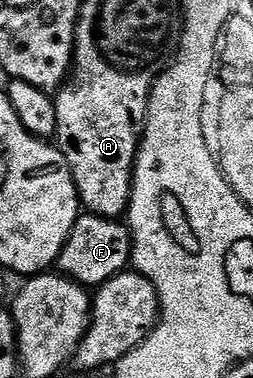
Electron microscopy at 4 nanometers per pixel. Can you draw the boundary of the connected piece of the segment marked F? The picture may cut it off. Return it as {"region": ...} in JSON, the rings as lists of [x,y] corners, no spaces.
{"region":[[[87,212],[76,220],[65,248],[59,254],[57,270],[58,273],[78,282],[80,286],[98,288],[113,276],[124,273],[130,266],[130,229],[122,221]]]}

